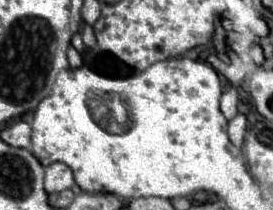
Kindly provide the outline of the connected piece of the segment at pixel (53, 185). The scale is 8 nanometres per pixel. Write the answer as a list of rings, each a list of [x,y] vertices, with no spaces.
[[[50,164],[46,168],[46,178],[44,178],[44,190],[48,194],[54,194],[54,192],[62,192],[62,190],[68,190],[74,186],[74,176],[72,176],[72,170],[66,166],[66,164]]]

